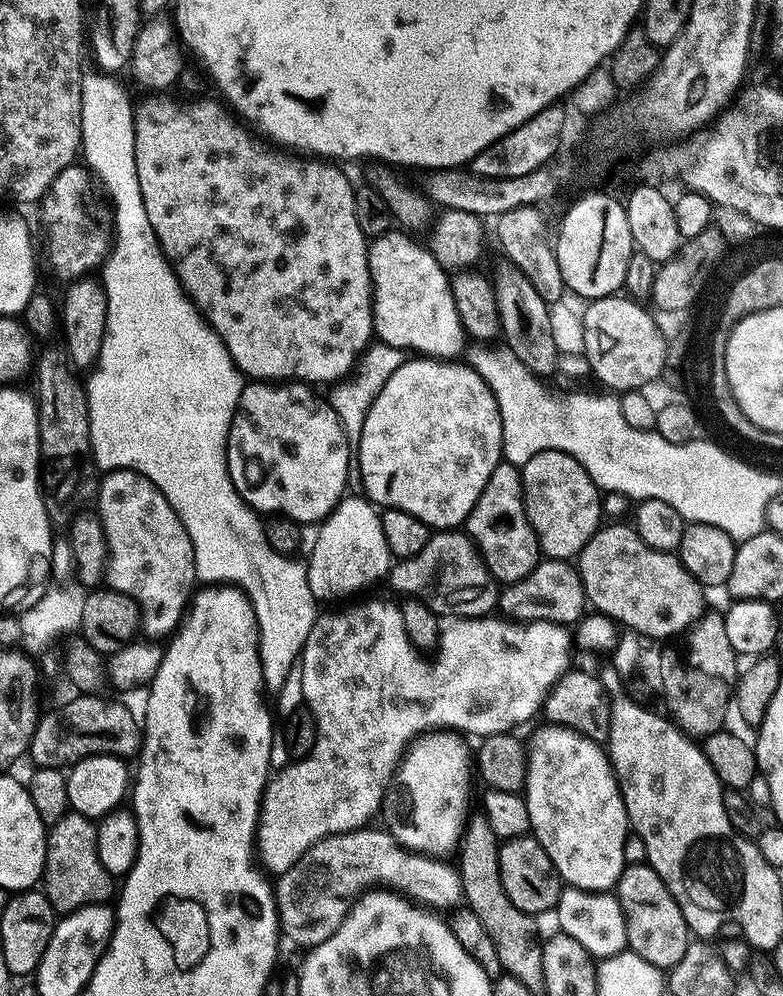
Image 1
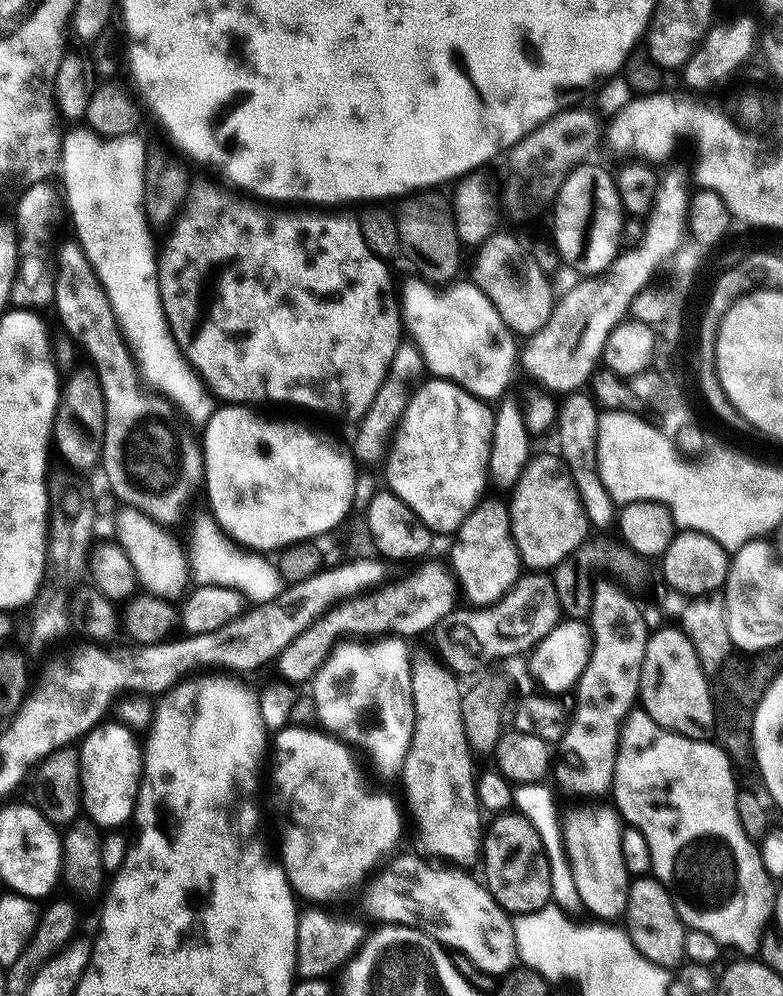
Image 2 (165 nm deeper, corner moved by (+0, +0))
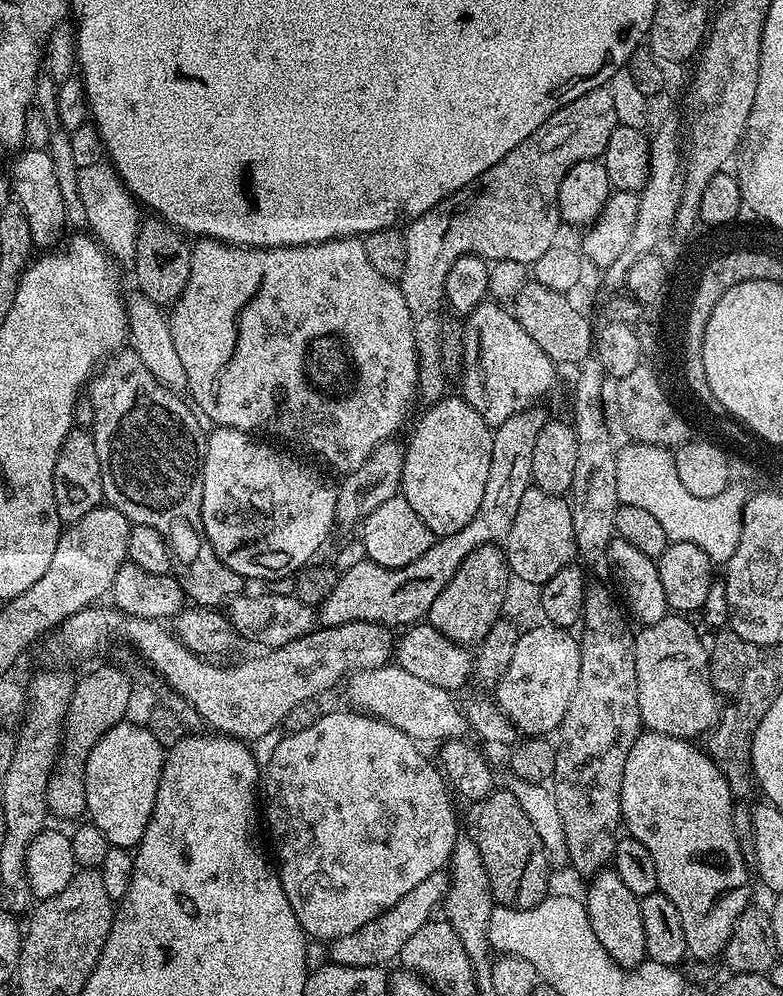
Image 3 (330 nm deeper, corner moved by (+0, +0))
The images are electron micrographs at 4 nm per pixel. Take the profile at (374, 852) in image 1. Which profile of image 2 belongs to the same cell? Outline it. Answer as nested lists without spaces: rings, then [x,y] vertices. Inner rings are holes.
[[[393,855],[387,861],[388,868],[381,867],[367,881],[365,914],[380,920],[376,922],[381,925],[419,926],[445,948],[466,954],[466,958],[470,958],[478,970],[489,972],[491,976],[500,978],[511,972],[518,960],[516,936],[512,929],[513,917],[498,907],[483,883],[468,873],[471,871],[456,866],[440,866],[440,869],[436,869],[437,865],[425,857],[411,855]]]

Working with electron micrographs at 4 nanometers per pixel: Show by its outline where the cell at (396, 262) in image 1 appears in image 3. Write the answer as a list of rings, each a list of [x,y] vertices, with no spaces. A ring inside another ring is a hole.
[[[485,302],[469,312],[464,324],[463,399],[489,424],[506,422],[519,412],[526,412],[556,384],[557,365],[526,334],[515,315],[496,302]]]

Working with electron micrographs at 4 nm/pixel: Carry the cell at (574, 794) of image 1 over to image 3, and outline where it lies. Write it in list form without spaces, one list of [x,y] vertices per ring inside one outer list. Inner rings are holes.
[[[615,870],[597,872],[591,877],[590,883],[586,905],[594,934],[622,968],[635,969],[646,956],[640,897],[630,894],[630,889],[623,884],[622,878],[618,878]]]

